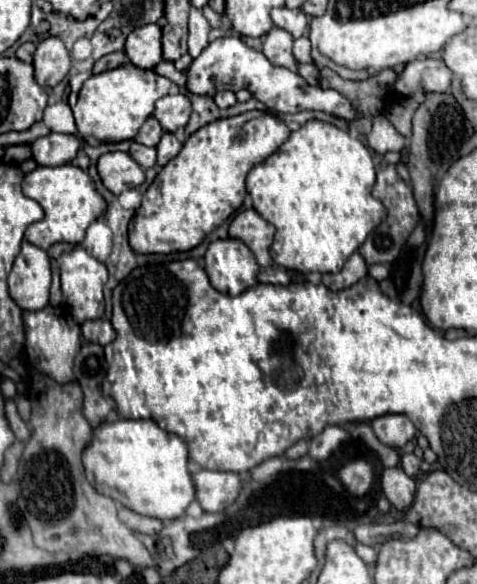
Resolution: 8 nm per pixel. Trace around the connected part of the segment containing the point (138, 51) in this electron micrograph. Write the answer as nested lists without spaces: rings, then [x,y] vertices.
[[[151,23],[135,29],[125,43],[129,61],[141,69],[153,69],[163,59],[161,51],[161,25]]]

